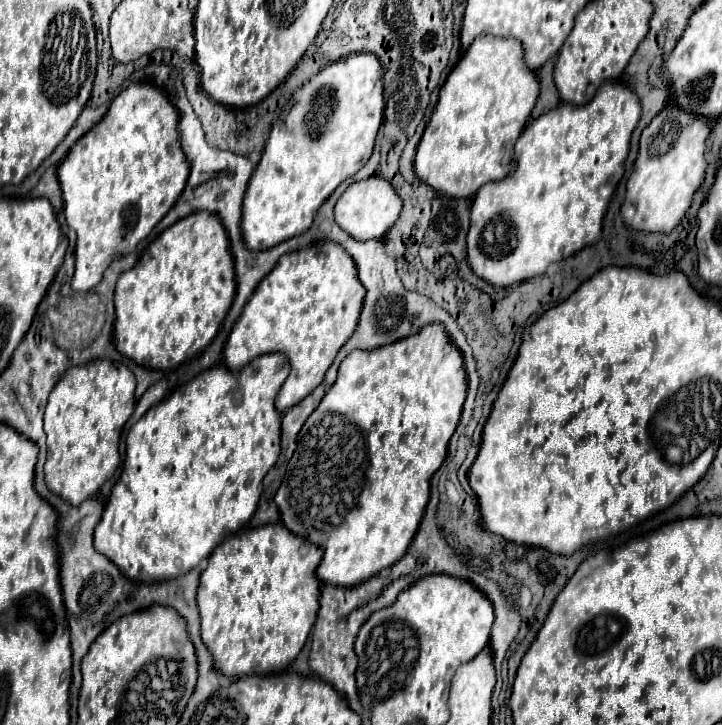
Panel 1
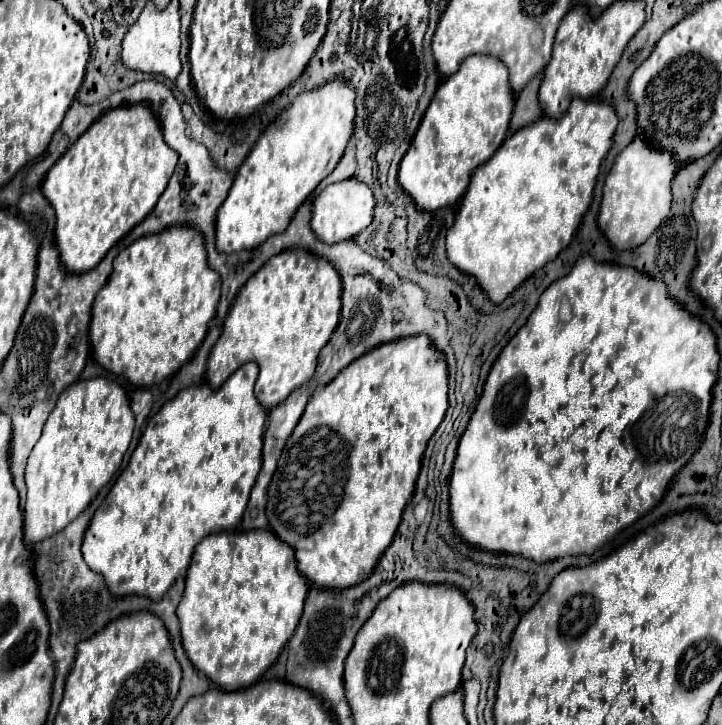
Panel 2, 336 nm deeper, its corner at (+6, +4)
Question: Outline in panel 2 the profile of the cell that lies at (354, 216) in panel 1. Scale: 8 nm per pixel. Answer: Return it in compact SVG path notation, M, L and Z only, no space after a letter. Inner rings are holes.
M356 179L338 181L338 183L328 185L320 195L316 195L312 203L312 231L324 243L346 241L358 235L360 231L364 231L372 223L372 215L374 215L372 191Z

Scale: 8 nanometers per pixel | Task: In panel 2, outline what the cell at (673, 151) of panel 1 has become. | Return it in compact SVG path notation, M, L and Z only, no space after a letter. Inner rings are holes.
M638 135L614 161L606 183L598 213L598 227L608 245L616 251L626 251L642 245L670 213L670 183L676 175L676 159L670 151L656 149L642 135Z

